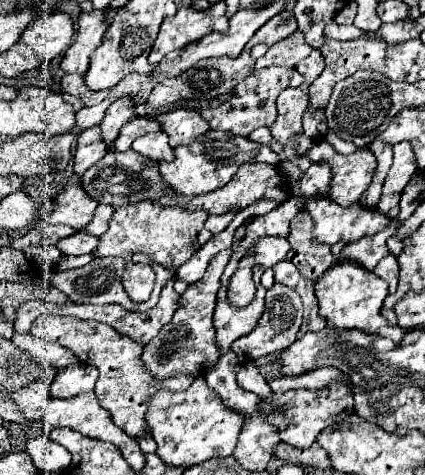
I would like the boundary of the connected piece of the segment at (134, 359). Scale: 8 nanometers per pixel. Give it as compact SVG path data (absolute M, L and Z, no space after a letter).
M43 314L35 320L31 334L49 342L57 342L63 348L71 350L79 362L87 362L99 368L99 380L95 384L95 394L99 398L99 404L111 412L113 422L131 434L133 438L147 426L145 412L147 402L151 400L151 394L155 390L167 388L167 390L185 390L187 384L193 382L191 374L177 374L167 380L157 380L149 370L145 370L141 362L143 344L133 342L127 336L121 336L111 326L95 320L81 320L81 318L69 318L69 316L57 316L57 314Z

